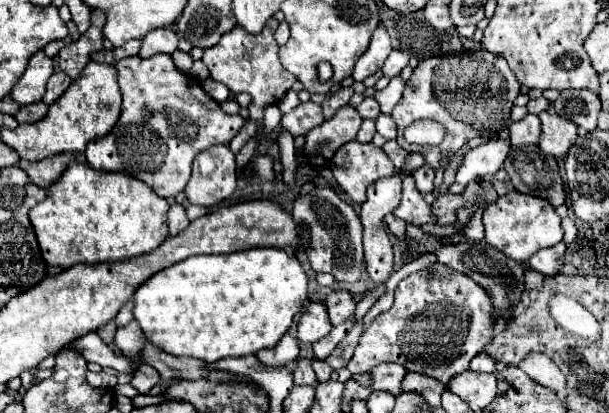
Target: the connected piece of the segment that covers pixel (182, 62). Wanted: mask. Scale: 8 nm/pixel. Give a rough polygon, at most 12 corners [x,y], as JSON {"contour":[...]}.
{"contour":[[181,50],[173,52],[175,66],[189,74],[193,58]]}

